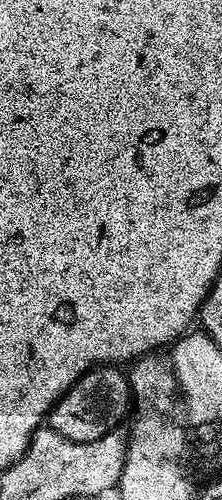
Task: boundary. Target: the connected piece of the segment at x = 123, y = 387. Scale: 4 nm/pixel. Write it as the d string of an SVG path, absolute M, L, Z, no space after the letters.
M99 365L85 373L66 392L66 396L51 409L48 425L60 435L64 435L64 439L72 439L76 443L88 443L115 432L121 426L118 424L125 419L126 412L128 417L131 409L129 376L121 368L113 365Z

